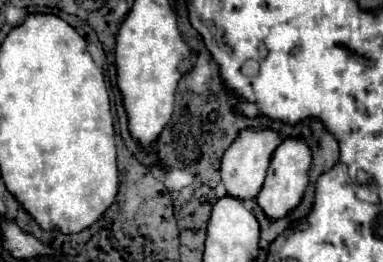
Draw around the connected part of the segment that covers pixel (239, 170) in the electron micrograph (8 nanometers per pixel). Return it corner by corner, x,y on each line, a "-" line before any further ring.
246,127
238,133
238,137
232,141
232,145
222,155
222,183
226,187
226,193
236,193
236,197
244,197
244,201
258,195
262,189
262,183
266,179
266,169
270,163
270,155
280,145
280,133
268,127

